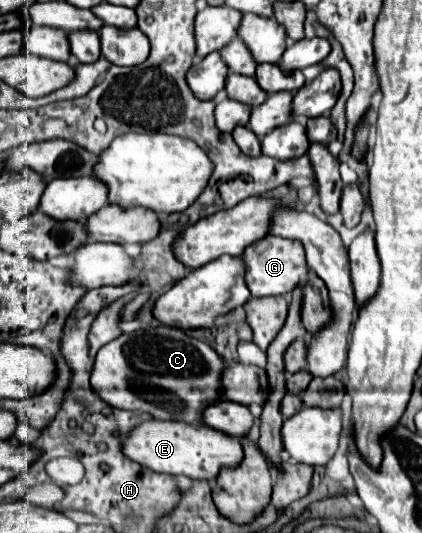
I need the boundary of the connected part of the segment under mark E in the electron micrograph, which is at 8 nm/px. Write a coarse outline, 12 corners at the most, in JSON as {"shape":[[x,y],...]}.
{"shape":[[148,420],[124,454],[154,472],[216,480],[244,460],[210,426]]}

